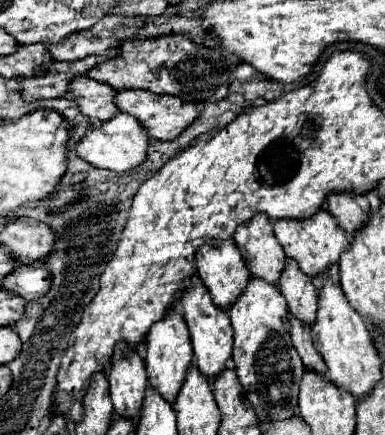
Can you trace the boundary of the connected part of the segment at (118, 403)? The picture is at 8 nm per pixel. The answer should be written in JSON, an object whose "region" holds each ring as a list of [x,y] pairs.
{"region":[[[118,343],[112,353],[112,371],[108,371],[114,411],[120,417],[138,419],[148,375],[142,357],[128,343]]]}

